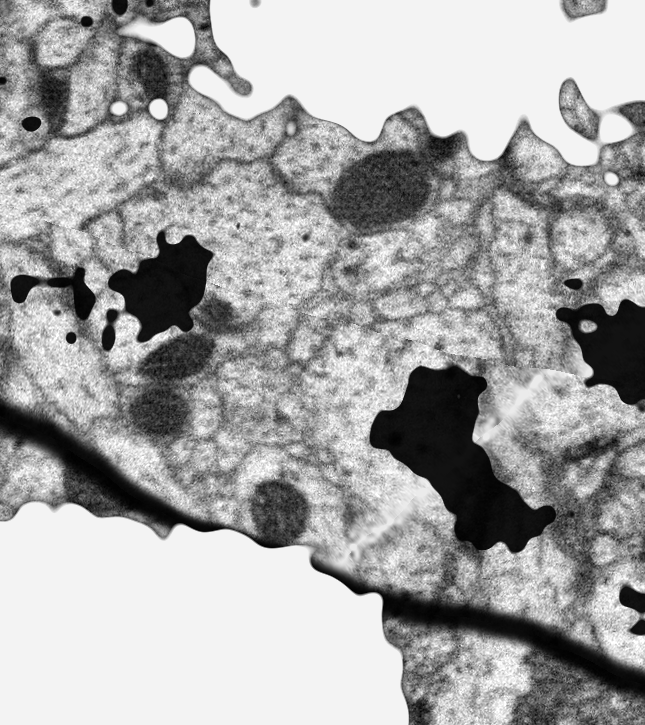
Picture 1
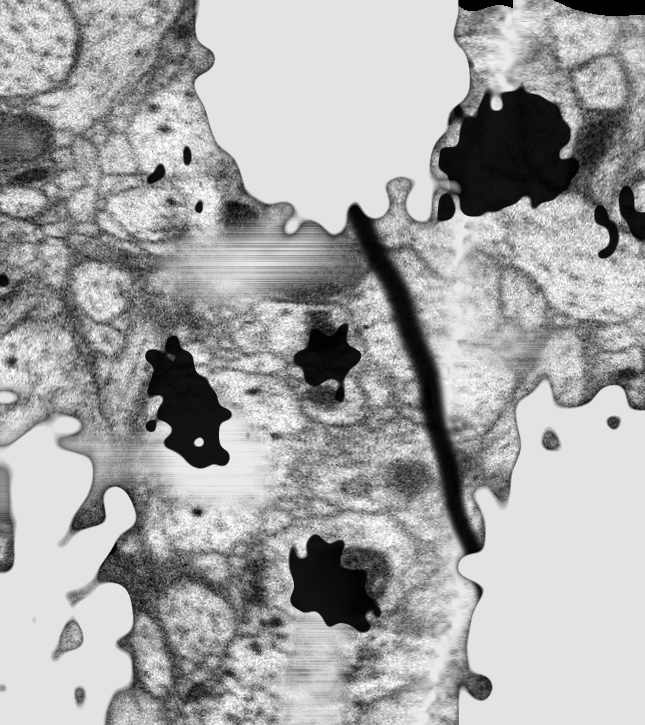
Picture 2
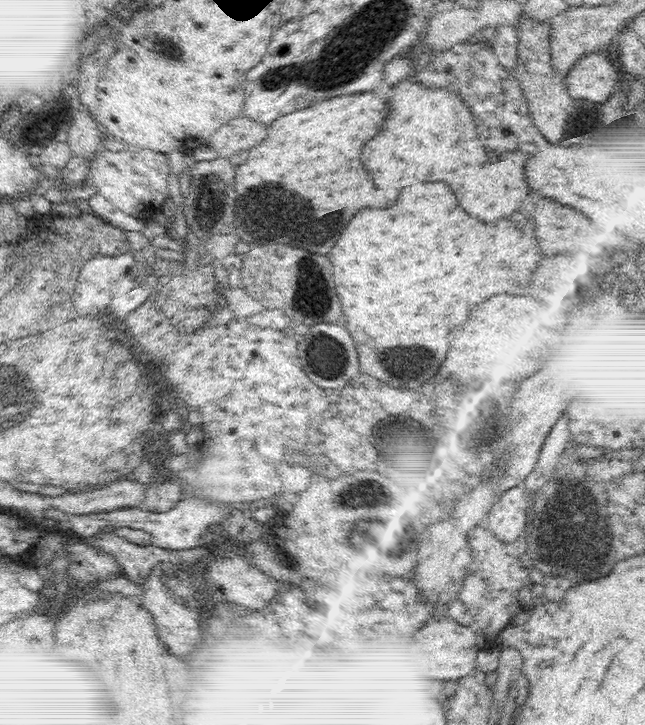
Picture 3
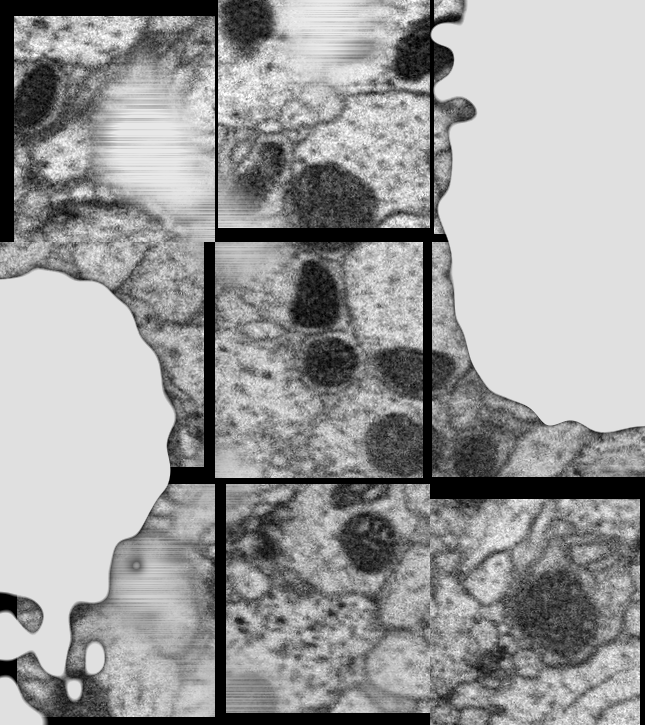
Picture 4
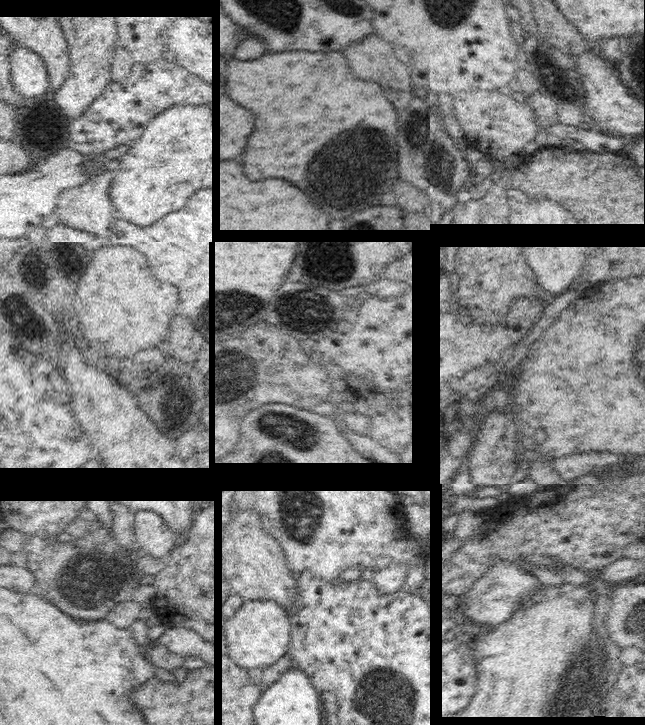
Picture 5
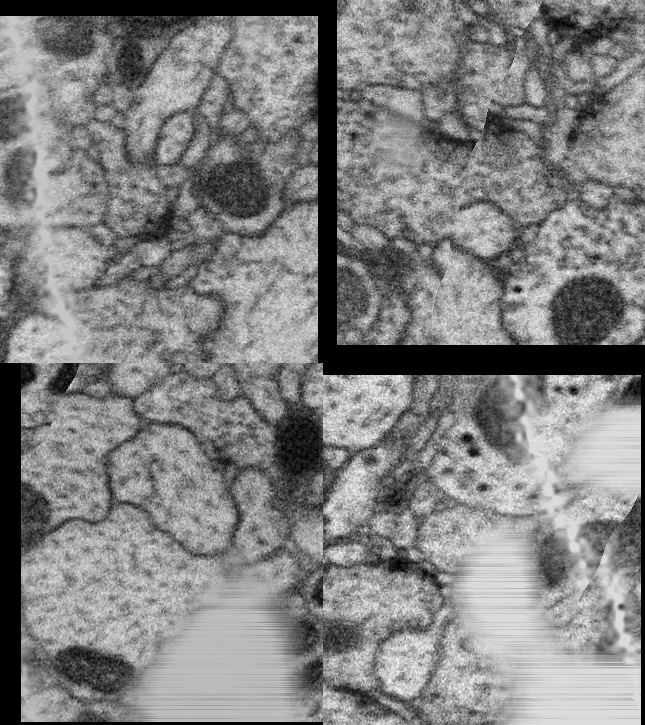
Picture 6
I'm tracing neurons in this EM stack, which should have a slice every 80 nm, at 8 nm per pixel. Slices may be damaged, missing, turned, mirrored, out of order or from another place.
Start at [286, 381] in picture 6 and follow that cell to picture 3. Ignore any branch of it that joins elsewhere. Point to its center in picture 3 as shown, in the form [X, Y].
[583, 29]

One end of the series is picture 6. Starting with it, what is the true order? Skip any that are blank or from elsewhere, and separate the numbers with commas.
6, 5, 4, 3, 2, 1

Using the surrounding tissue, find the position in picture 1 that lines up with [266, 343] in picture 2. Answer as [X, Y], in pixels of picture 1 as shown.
[399, 281]

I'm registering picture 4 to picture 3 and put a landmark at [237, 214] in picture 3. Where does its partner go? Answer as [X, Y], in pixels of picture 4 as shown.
[283, 195]

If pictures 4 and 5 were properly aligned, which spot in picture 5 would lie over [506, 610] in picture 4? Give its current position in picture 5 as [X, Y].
[144, 563]

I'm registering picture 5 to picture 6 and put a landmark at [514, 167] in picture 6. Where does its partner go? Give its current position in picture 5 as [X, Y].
[474, 544]

